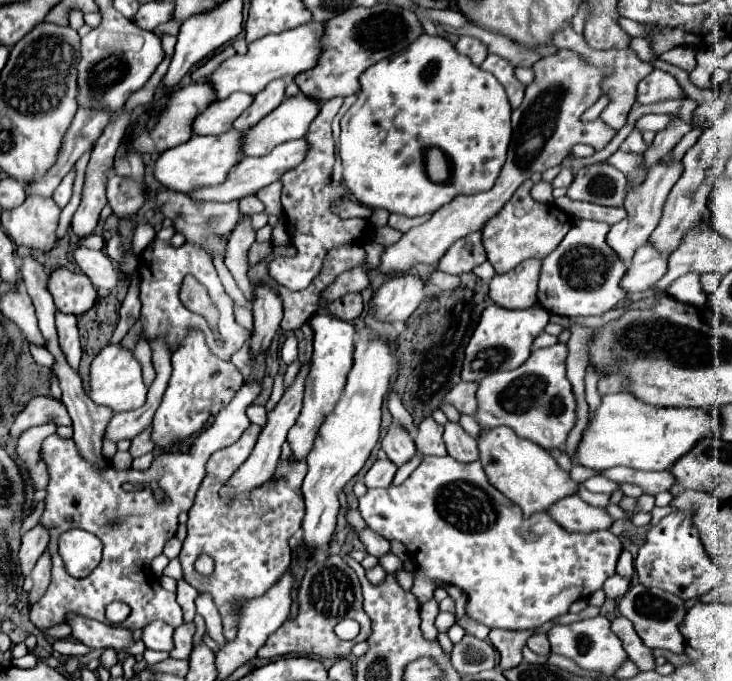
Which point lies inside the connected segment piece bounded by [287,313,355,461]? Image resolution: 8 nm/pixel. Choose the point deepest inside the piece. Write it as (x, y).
(333, 346)

